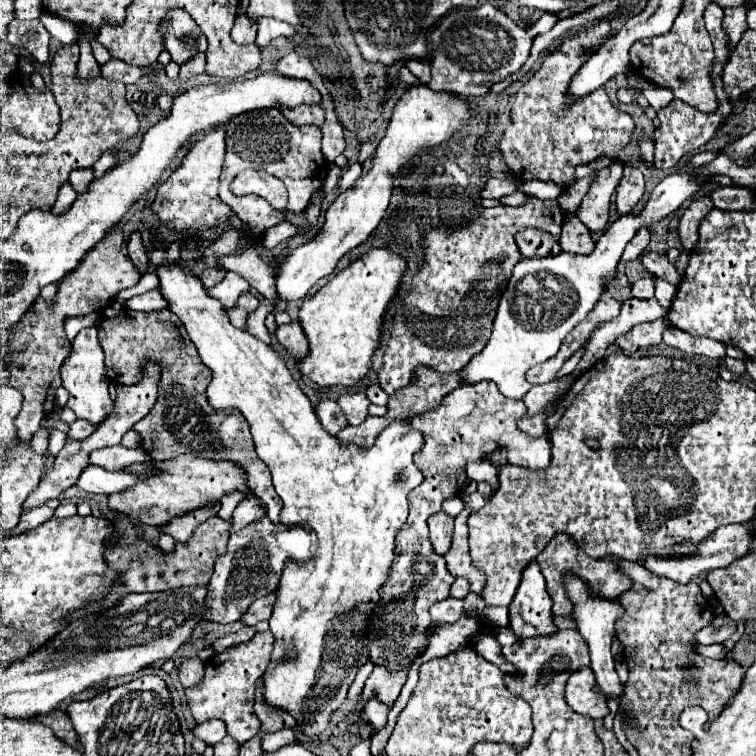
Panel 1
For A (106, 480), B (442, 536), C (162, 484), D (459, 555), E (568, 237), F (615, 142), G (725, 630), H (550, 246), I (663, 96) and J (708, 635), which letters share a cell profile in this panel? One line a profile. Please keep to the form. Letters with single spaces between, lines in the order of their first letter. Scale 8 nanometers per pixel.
A
B
C
D
E
F
G J
H
I

